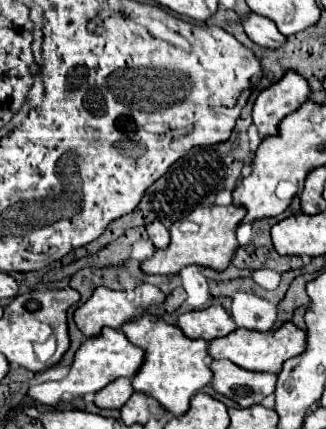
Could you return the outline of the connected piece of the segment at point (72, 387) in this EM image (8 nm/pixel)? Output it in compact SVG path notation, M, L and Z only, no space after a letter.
M103 329L101 335L87 337L81 343L71 363L69 375L65 375L61 381L47 381L47 383L29 387L25 399L35 405L57 407L57 403L61 403L67 397L83 397L87 393L97 393L117 377L133 377L135 371L141 367L141 363L143 363L143 351L139 347L133 347L123 335L123 331Z

